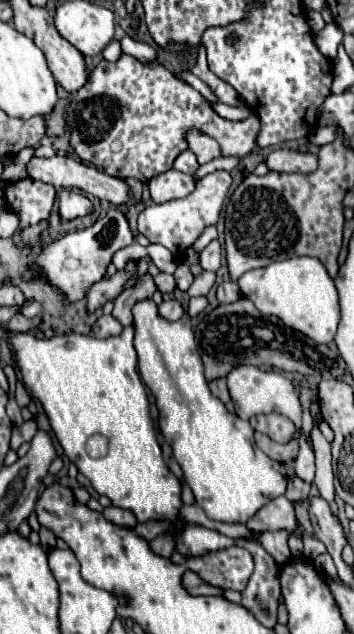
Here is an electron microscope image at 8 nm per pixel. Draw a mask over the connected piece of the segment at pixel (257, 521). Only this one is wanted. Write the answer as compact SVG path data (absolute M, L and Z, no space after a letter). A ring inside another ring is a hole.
M284 495L272 499L246 523L246 527L252 531L260 531L260 533L262 531L280 531L280 529L294 533L298 527L298 521L296 521L292 501L288 501Z

